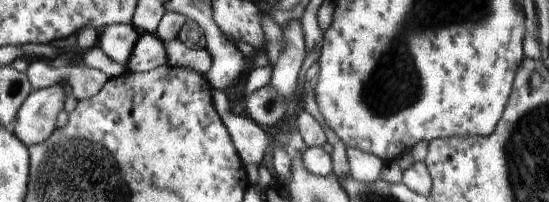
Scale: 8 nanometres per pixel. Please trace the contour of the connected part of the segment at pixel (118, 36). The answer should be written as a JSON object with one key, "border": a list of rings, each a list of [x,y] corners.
{"border":[[[112,23],[99,33],[97,45],[127,70],[127,60],[130,58],[139,35],[132,23]]]}

